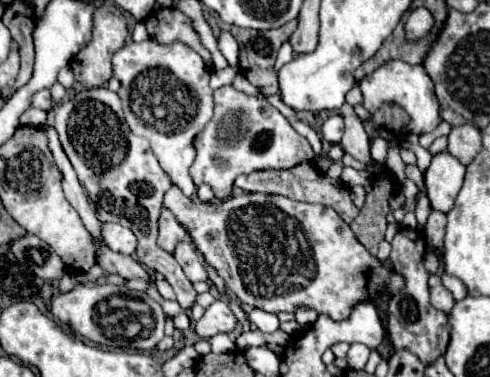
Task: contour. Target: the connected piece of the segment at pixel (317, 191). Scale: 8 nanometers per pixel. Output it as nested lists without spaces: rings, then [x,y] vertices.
[[[301,162],[301,164],[293,166],[291,170],[261,170],[261,172],[251,172],[247,176],[239,176],[235,180],[235,186],[239,186],[245,192],[281,194],[281,196],[287,196],[287,198],[293,198],[293,200],[301,200],[301,202],[317,202],[317,204],[323,204],[323,206],[331,206],[331,208],[335,208],[335,212],[347,224],[351,224],[355,220],[355,216],[359,214],[359,208],[351,202],[349,188],[341,180],[331,180],[329,176],[317,172],[309,162]]]

